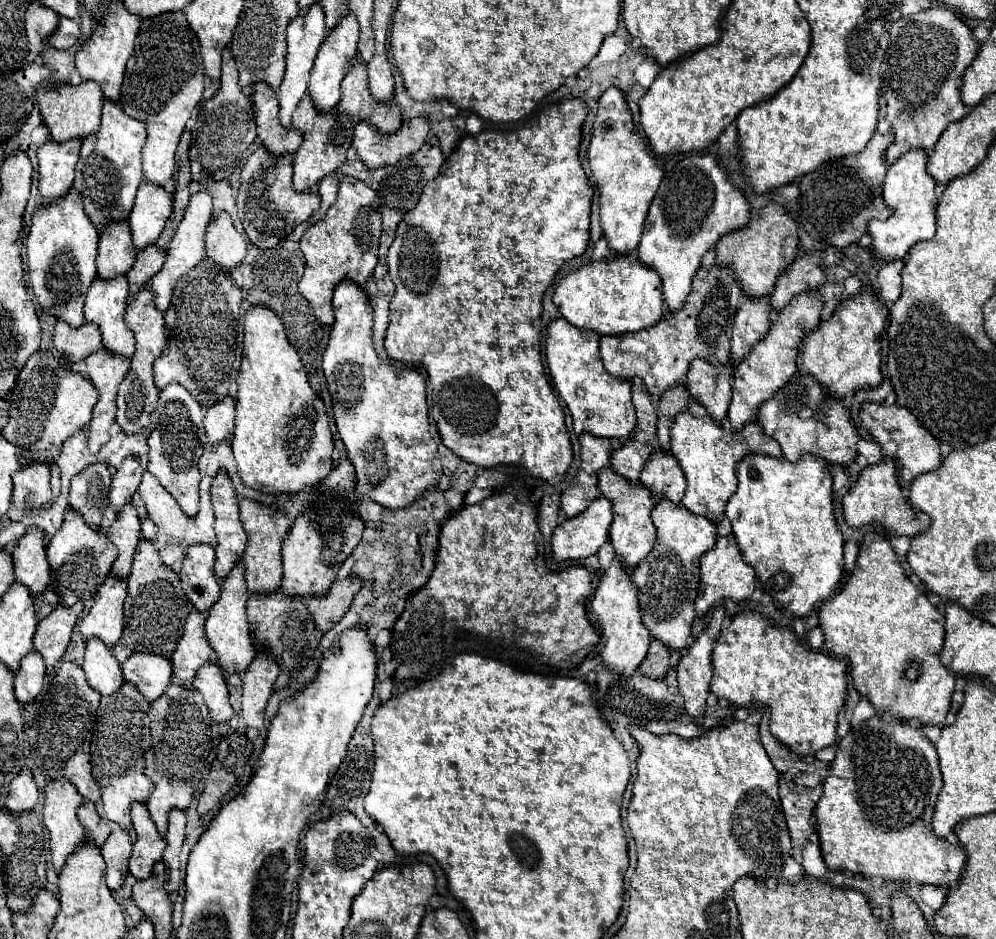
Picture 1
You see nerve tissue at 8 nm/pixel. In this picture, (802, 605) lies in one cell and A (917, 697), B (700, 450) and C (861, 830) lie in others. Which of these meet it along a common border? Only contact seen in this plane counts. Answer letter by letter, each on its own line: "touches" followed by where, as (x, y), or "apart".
A: touches (830, 596)
B: touches (736, 476)
C: apart

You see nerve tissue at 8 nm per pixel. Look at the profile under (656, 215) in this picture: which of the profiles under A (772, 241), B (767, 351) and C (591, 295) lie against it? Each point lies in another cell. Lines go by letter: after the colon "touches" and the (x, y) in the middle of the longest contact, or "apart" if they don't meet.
A: touches (734, 230)
B: apart
C: touches (660, 280)

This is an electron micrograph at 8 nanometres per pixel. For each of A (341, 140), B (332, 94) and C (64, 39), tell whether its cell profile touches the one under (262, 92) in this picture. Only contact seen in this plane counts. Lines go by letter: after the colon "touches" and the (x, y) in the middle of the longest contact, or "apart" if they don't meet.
A: touches (301, 136)
B: apart
C: apart

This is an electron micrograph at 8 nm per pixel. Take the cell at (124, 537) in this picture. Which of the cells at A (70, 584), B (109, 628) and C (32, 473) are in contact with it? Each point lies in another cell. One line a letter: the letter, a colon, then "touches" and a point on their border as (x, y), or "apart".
A: touches (116, 549)
B: touches (118, 576)
C: apart

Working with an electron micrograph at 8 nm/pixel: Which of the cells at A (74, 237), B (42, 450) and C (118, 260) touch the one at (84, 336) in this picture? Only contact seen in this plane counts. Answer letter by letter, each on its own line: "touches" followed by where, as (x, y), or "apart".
A: touches (69, 323)
B: touches (62, 356)
C: apart

